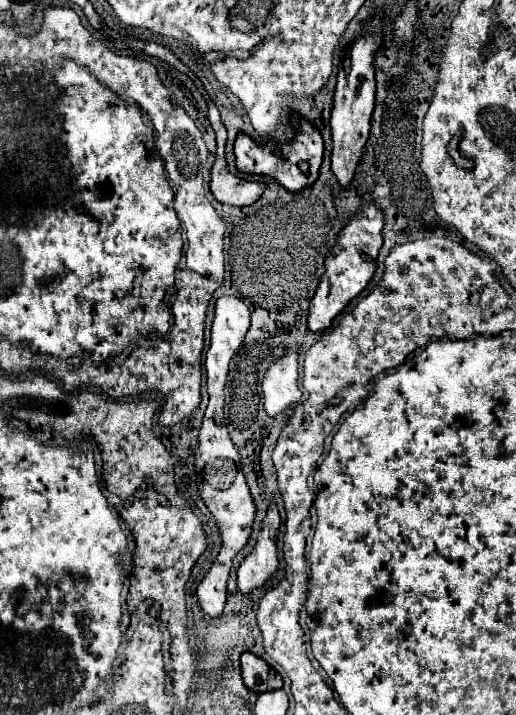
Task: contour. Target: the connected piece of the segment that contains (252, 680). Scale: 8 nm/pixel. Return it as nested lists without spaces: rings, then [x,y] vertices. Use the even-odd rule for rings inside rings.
[[[244,652],[240,656],[240,670],[244,684],[256,694],[282,688],[282,676],[252,652]]]

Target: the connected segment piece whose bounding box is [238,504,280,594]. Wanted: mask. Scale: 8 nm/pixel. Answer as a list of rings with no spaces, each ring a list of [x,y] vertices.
[[[270,504],[266,510],[266,518],[262,520],[262,532],[258,536],[256,546],[238,566],[238,588],[244,594],[262,586],[266,580],[270,580],[276,574],[278,570],[278,548],[276,548],[278,526],[280,526],[278,508],[276,504]]]

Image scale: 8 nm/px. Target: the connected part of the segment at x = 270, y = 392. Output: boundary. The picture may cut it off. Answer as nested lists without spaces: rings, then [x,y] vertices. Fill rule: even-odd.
[[[290,350],[276,362],[272,362],[262,380],[264,408],[268,416],[282,414],[290,404],[298,402],[302,392],[298,390],[298,352]]]

